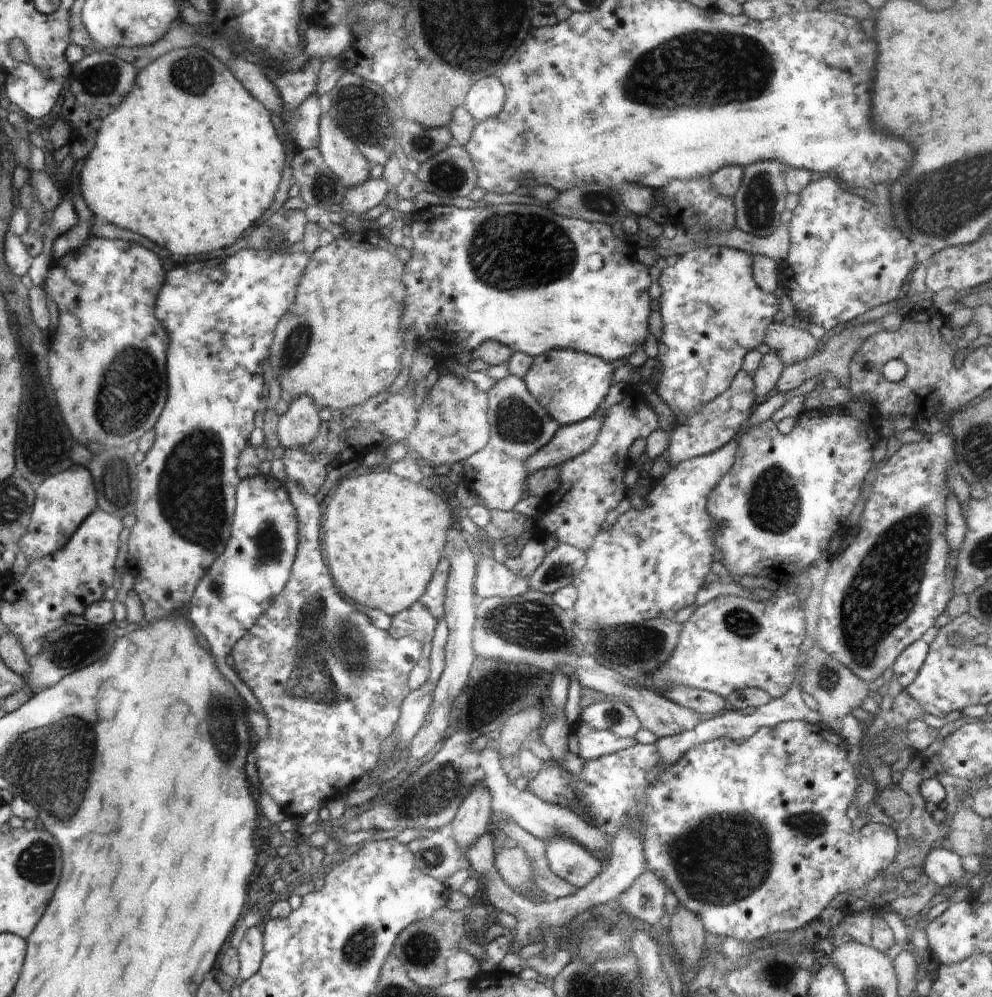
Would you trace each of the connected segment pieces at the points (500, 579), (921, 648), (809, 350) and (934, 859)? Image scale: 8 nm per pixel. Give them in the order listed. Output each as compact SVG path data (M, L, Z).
M482 555L478 557L473 583L478 600L486 597L520 596L530 589L527 578L520 578L514 572L510 572L506 563Z
M915 640L908 648L904 648L900 652L896 662L892 664L893 676L898 679L904 689L918 676L918 671L928 654L928 649L929 644L926 641Z
M773 322L766 328L764 343L776 352L784 365L802 362L813 357L821 349L822 342L806 330L797 329L784 322Z
M940 847L928 854L924 863L926 876L938 887L956 884L966 871L961 857L949 848Z

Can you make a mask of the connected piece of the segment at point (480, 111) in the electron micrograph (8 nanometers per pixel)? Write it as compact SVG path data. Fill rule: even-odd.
M495 75L472 84L464 105L470 112L470 116L474 118L475 124L478 124L488 118L498 116L505 106L505 102L505 86L500 82L499 76Z

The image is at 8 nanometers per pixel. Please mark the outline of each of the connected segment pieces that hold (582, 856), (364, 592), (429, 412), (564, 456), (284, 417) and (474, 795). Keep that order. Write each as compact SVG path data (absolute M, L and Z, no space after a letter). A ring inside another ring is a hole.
M568 838L546 840L546 860L549 870L577 889L584 888L590 880L594 880L604 865L601 859L590 854L584 846Z
M385 465L379 470L358 471L357 475L341 480L323 504L324 508L324 546L328 570L344 597L360 606L382 610L388 616L408 610L419 602L438 563L444 558L446 532L456 520L454 507L442 500L432 489L396 476Z
M444 372L418 411L417 424L403 442L396 442L385 451L388 463L406 458L408 450L418 454L425 463L433 466L450 466L467 459L484 448L489 437L487 417L488 393L476 387L462 375Z
M598 410L592 417L576 424L560 425L554 438L528 458L526 468L533 473L543 468L558 467L563 462L584 454L594 446L596 436L602 430L602 424L604 414Z
M308 394L289 402L288 410L279 416L277 436L279 444L286 450L300 450L318 435L319 408Z
M484 784L470 786L452 822L452 839L464 851L482 834L491 832L492 796Z

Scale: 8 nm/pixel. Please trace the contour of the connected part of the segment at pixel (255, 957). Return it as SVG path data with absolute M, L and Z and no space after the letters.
M259 926L248 928L236 950L238 960L240 960L239 976L242 980L248 980L258 972L258 968L262 964L262 958L264 958L262 929Z

